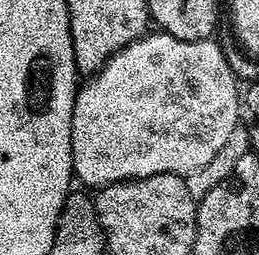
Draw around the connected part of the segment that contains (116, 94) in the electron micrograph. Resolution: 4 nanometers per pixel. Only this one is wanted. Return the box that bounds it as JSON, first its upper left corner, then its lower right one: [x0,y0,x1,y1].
[71,33,243,189]

